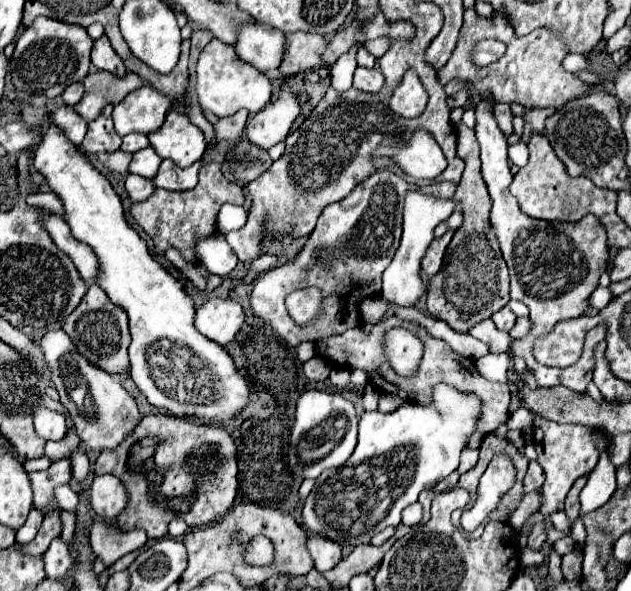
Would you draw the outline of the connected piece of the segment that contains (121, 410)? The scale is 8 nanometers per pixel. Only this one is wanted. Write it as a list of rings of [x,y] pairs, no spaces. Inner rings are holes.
[[[63,329],[45,333],[45,337],[41,339],[41,349],[47,357],[53,385],[61,395],[61,403],[73,415],[75,429],[81,441],[93,451],[117,447],[117,443],[121,443],[121,439],[125,439],[125,435],[129,435],[129,431],[133,431],[133,427],[141,419],[135,399],[121,387],[121,383],[113,375],[91,365],[83,355],[79,355],[77,347]],[[73,387],[87,389],[87,397],[83,397],[81,403],[73,401]]]

